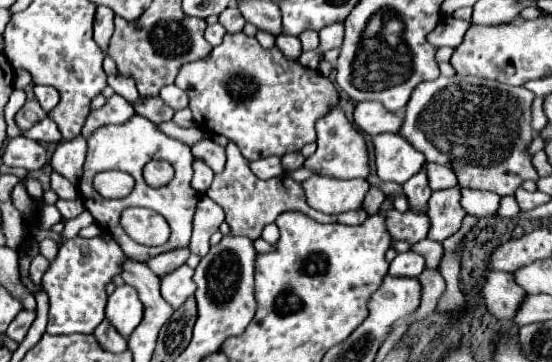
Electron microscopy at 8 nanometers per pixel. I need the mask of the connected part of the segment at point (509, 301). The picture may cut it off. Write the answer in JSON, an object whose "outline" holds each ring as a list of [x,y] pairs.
{"outline":[[[486,272],[486,284],[484,284],[484,300],[496,318],[512,320],[524,302],[524,288],[516,284],[514,276],[508,272]]]}

